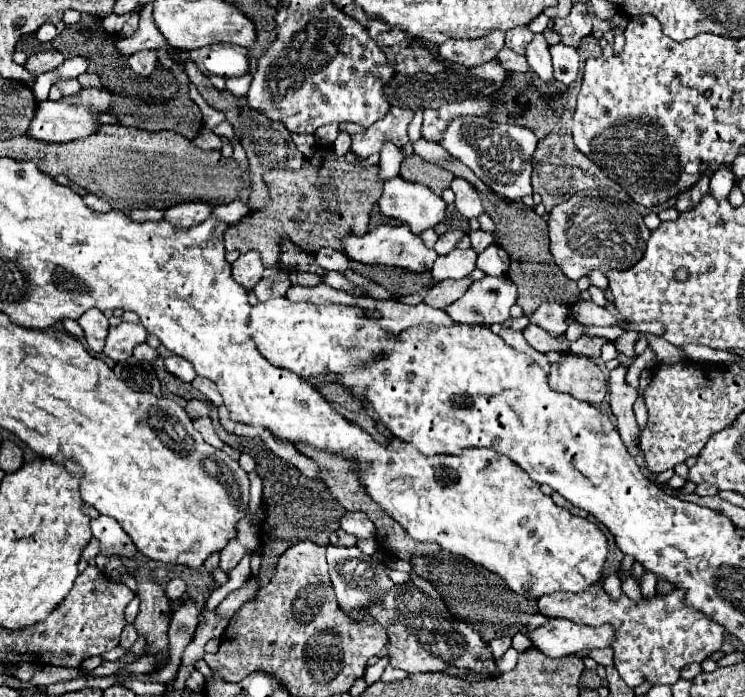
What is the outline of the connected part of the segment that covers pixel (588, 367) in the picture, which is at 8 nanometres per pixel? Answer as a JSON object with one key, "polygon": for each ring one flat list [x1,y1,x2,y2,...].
{"polygon":[[563,353,561,361,551,365,549,385,553,391,569,393,591,405,601,403,607,395,607,379,601,367,591,359,573,357,569,353]]}

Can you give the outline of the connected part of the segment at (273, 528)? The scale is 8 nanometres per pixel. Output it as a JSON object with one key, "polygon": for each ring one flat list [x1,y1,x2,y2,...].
{"polygon":[[241,439,237,449,241,453,249,453,255,459,255,471,263,479,263,503,267,509,267,519,263,523,263,551,259,573,259,583,263,585,275,573,281,553,285,553,285,549,293,547,297,541,309,539,317,545,327,545,329,535,339,529,339,521,345,515,345,507,331,495,329,487,323,481,309,479,297,473,293,465,273,455,265,445,259,445,259,441]]}

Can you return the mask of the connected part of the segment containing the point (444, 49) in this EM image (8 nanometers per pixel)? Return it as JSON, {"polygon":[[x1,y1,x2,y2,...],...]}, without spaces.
{"polygon":[[493,31,479,39,449,39,439,45,439,57,463,63,465,67,477,67,493,57,497,57,499,49,505,45,505,33]]}

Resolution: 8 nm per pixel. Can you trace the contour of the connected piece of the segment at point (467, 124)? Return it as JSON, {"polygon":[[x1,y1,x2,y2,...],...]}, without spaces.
{"polygon":[[461,117,455,119,447,131,443,141,439,143,447,149,455,159,473,169,473,173,491,187,493,193,503,195,509,201,519,201,525,195,533,195,531,187,531,159,537,147,537,137,533,131,517,125,495,123,485,117]]}

